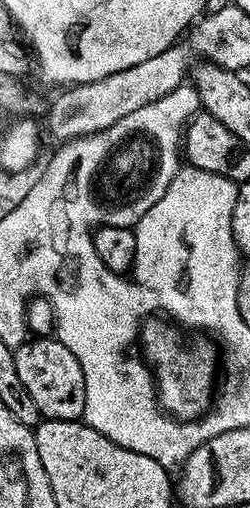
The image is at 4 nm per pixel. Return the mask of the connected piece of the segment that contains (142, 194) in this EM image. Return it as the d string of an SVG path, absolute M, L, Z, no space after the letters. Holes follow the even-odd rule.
M184 83L176 87L176 91L168 91L164 99L156 99L156 103L140 107L140 111L132 111L132 115L124 115L120 123L112 123L112 127L104 131L88 133L84 137L74 137L71 141L61 142L57 146L59 149L45 162L48 171L43 171L40 181L36 183L36 187L46 187L46 217L50 217L50 225L54 221L64 223L68 231L88 231L104 225L133 227L138 224L139 218L155 206L156 201L172 183L173 177L177 175L182 153L182 134L186 131L187 123L199 111L197 89L193 84ZM139 135L143 138L151 137L146 139L152 142L152 149L156 154L156 160L148 176L127 201L122 201L119 205L101 205L90 190L94 185L94 176L97 175L98 168L102 164L102 168L107 164L108 158L115 150Z

